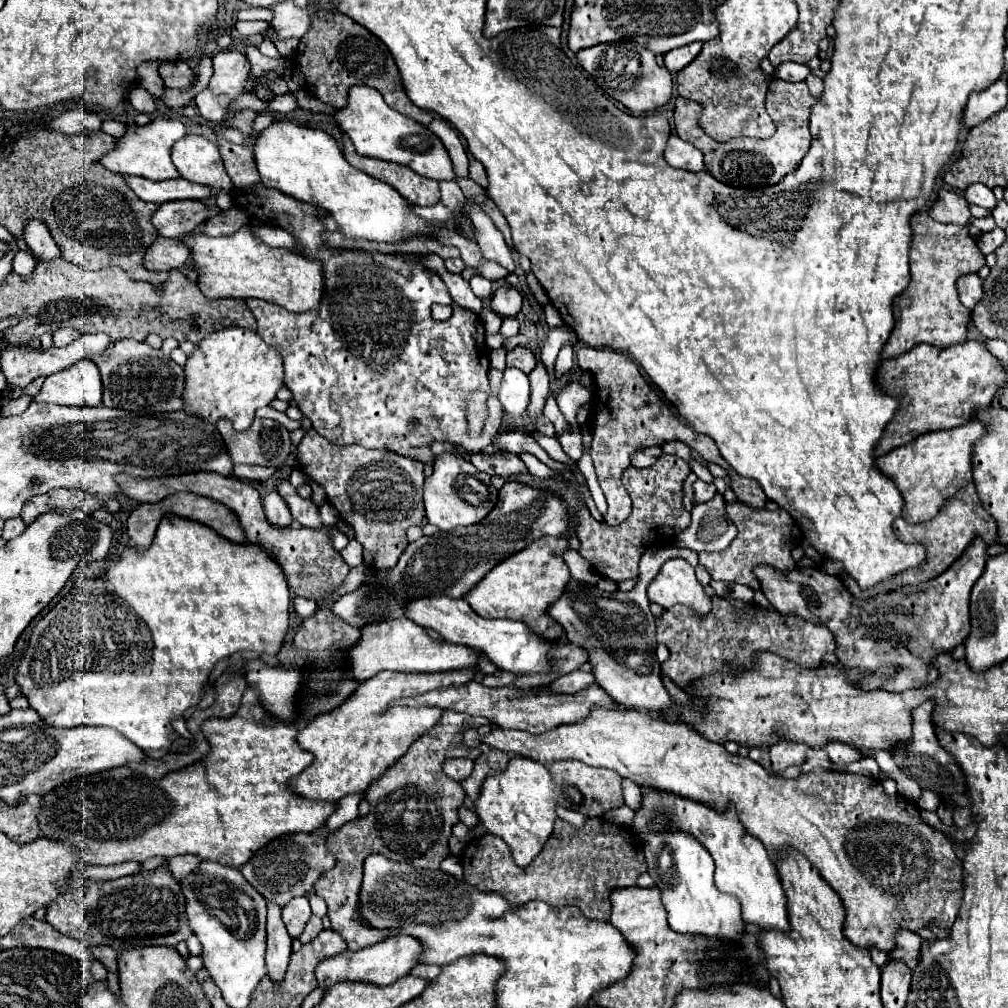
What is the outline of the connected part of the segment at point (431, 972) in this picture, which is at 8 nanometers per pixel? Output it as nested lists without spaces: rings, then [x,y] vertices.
[[[417,964],[409,974],[417,976],[417,978],[425,978],[425,980],[433,980],[437,978],[437,974],[441,972],[441,966],[435,964]]]

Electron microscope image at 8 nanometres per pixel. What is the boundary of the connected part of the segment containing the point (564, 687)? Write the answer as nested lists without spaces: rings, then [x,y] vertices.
[[[575,670],[559,677],[547,688],[554,694],[575,694],[595,681],[592,673]]]

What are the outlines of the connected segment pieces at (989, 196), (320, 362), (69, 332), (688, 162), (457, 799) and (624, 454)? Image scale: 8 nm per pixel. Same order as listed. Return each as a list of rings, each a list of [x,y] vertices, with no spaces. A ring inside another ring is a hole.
[[[971,184],[963,194],[965,194],[967,202],[977,204],[981,208],[993,208],[997,204],[993,190],[989,190],[985,184]]]
[[[257,184],[251,190],[235,188],[233,198],[235,204],[243,208],[251,218],[287,230],[295,238],[293,250],[305,258],[319,260],[323,266],[325,286],[317,310],[293,314],[265,300],[247,300],[247,306],[259,326],[257,334],[283,356],[285,388],[291,390],[299,410],[311,420],[313,428],[321,436],[337,446],[391,450],[401,456],[421,460],[423,464],[431,462],[433,454],[429,444],[435,440],[457,442],[471,452],[479,452],[491,444],[491,438],[499,432],[503,420],[503,408],[497,398],[487,400],[487,422],[477,438],[469,436],[467,426],[469,394],[473,390],[489,390],[489,354],[485,350],[485,328],[475,312],[465,310],[453,302],[439,274],[423,268],[417,258],[329,246],[325,240],[321,240],[325,228],[319,222],[319,216],[327,216],[325,210],[281,194],[279,190],[265,188],[263,184]],[[433,304],[449,304],[453,308],[453,316],[445,322],[433,320]]]
[[[59,328],[53,332],[53,346],[69,346],[79,338],[79,330],[75,328]]]
[[[677,134],[669,136],[667,148],[665,148],[665,160],[673,168],[699,172],[703,170],[703,152],[695,148],[691,142],[681,140]]]
[[[443,712],[439,722],[427,732],[427,736],[423,736],[423,742],[413,742],[407,754],[391,766],[383,778],[369,786],[365,792],[365,798],[371,804],[369,814],[351,820],[329,834],[327,846],[337,856],[337,866],[321,874],[315,882],[315,892],[327,902],[331,926],[347,942],[349,950],[355,952],[387,938],[383,930],[365,926],[357,918],[355,910],[363,878],[363,860],[369,854],[383,854],[425,870],[439,870],[441,860],[449,854],[447,842],[451,838],[451,826],[459,822],[457,808],[465,800],[465,790],[443,772],[441,764],[447,758],[477,758],[481,750],[467,748],[463,744],[463,734],[467,728],[479,728],[485,724],[489,724],[489,720],[481,716]]]
[[[583,346],[577,352],[577,362],[581,368],[589,368],[589,372],[595,378],[595,390],[593,390],[593,446],[591,446],[591,458],[597,474],[598,483],[605,494],[609,507],[605,518],[610,518],[609,526],[617,526],[629,514],[631,514],[631,498],[627,490],[621,486],[621,474],[629,466],[631,452],[645,448],[645,446],[661,446],[667,440],[681,440],[689,448],[697,450],[707,462],[715,462],[729,474],[729,486],[735,492],[737,500],[751,506],[751,508],[765,508],[767,496],[761,490],[757,480],[747,480],[739,476],[721,456],[717,444],[709,436],[701,436],[693,432],[691,426],[687,426],[683,420],[677,420],[679,416],[671,410],[671,406],[651,388],[647,378],[641,374],[639,366],[623,352],[611,350],[611,348],[589,348]]]

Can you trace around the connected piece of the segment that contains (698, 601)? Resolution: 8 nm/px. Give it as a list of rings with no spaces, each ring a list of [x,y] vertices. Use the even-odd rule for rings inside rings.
[[[673,558],[663,564],[659,574],[649,584],[647,596],[663,608],[685,604],[695,608],[699,614],[707,614],[711,610],[711,598],[697,582],[695,568],[683,558]]]

